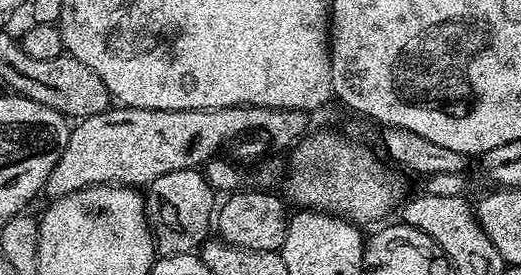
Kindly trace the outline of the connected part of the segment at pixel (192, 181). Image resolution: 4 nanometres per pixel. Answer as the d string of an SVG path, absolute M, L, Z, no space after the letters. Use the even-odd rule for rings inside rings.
M181 169L177 173L165 173L157 181L147 184L145 202L147 222L155 237L155 250L160 256L189 255L202 248L213 220L217 215L217 192L199 169Z

